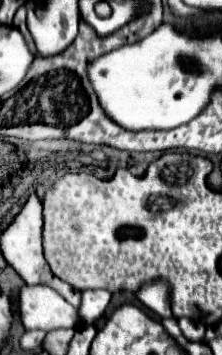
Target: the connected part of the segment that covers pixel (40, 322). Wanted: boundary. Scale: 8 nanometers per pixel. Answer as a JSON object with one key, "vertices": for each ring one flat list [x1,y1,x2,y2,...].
{"vertices":[[24,285,20,291,20,317,26,329,78,329,80,315,60,293,48,285]]}

